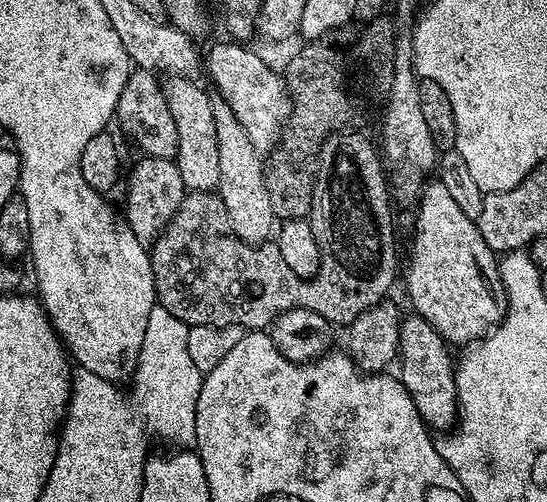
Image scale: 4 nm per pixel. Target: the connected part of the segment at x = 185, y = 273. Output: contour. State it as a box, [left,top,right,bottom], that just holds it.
[149,133,400,331]

